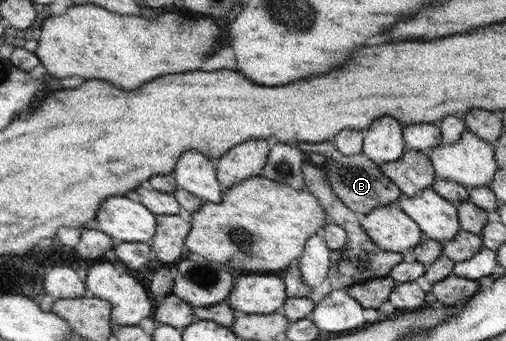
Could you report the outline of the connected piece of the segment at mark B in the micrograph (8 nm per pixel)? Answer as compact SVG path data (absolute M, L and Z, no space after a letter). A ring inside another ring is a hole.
M299 141L296 146L306 154L323 153L327 157L327 161L322 165L327 169L328 179L331 180L331 186L335 188L336 195L343 200L352 211L359 214L370 213L377 207L384 205L396 204L403 192L400 188L392 183L386 175L380 171L375 160L368 159L367 155L346 155L341 152L332 141L324 141L322 143L309 143Z

